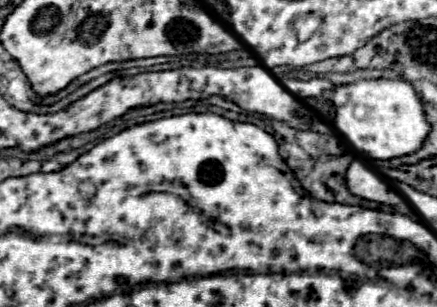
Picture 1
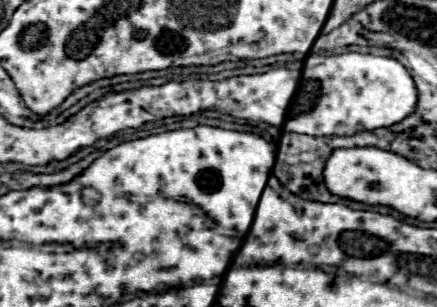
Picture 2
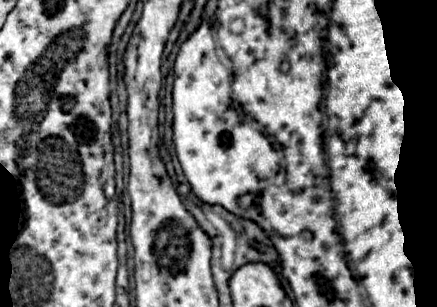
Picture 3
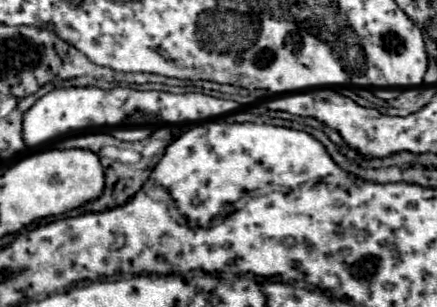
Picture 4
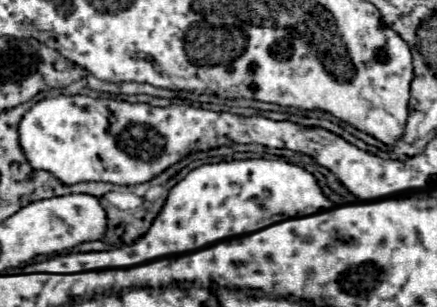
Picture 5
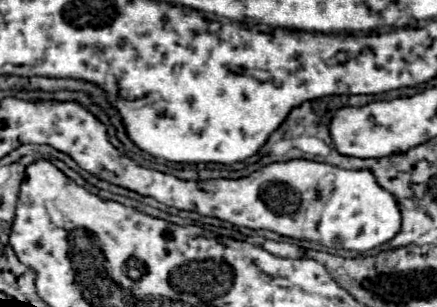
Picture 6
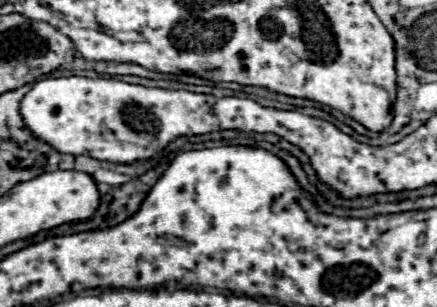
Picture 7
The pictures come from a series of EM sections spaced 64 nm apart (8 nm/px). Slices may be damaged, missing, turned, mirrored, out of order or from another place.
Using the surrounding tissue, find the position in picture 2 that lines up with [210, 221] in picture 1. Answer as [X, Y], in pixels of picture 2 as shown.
[213, 226]

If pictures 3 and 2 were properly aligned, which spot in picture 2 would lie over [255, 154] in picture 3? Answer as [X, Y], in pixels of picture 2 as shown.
[230, 208]

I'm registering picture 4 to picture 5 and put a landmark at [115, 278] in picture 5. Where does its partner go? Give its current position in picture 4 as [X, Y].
[119, 266]

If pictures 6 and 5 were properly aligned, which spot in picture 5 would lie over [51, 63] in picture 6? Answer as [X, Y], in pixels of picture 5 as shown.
[389, 220]

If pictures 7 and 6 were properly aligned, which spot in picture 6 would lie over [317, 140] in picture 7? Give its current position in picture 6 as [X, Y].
[104, 153]

